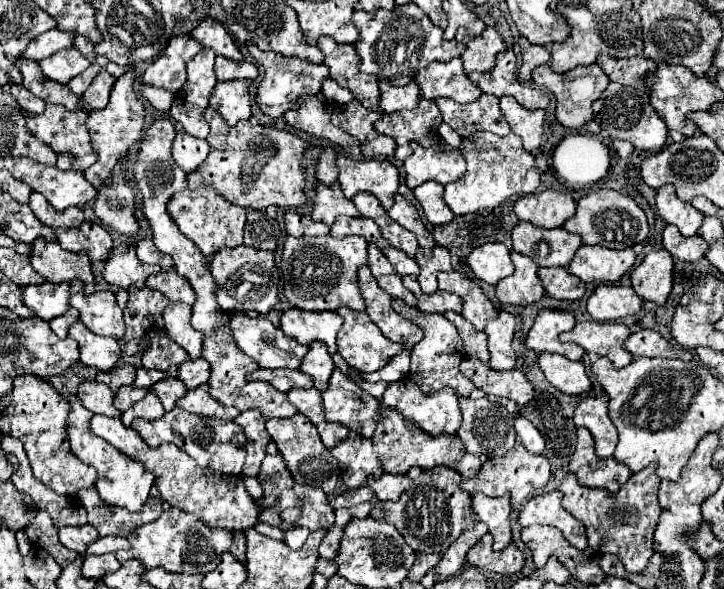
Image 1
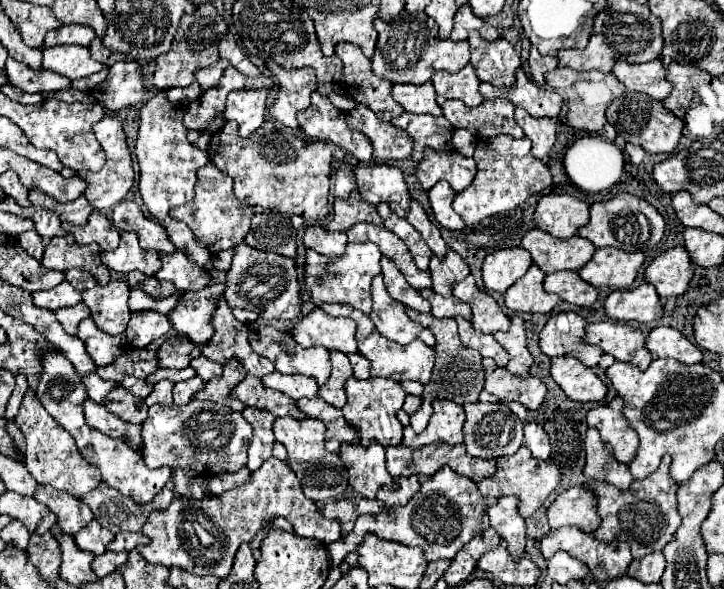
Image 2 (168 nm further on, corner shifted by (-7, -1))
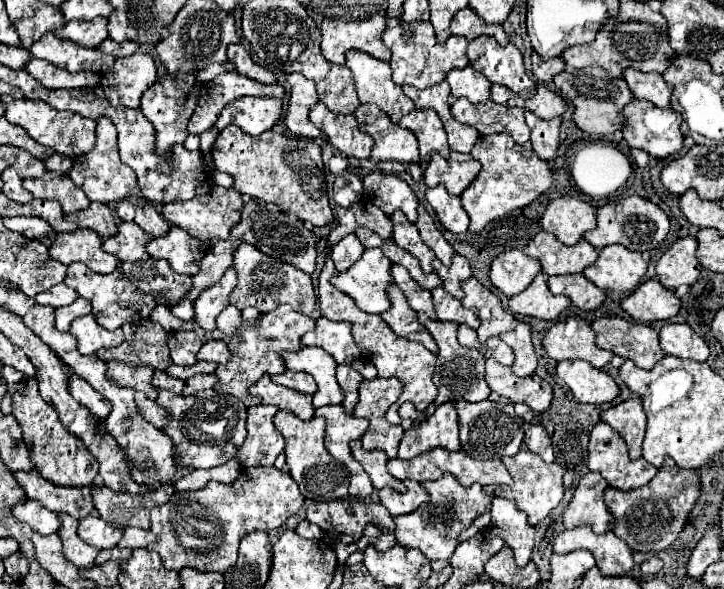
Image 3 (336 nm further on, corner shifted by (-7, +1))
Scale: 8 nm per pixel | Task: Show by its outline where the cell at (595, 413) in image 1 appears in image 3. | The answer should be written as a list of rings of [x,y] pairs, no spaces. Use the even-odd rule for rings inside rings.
[[[639,396],[605,410],[601,414],[601,420],[623,436],[629,446],[631,458],[641,458],[641,442],[645,436],[645,412]]]

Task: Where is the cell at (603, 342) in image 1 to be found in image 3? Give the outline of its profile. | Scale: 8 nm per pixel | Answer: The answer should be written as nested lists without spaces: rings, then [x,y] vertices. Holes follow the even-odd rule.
[[[611,316],[595,320],[591,328],[597,334],[599,348],[629,358],[643,370],[651,370],[665,356],[659,346],[659,334],[647,324]]]

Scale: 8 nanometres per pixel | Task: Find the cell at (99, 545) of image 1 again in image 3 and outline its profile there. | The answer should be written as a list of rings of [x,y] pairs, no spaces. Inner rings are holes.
[[[125,528],[125,534],[117,546],[119,548],[147,548],[147,544],[151,542],[155,542],[153,532],[139,530],[139,528]]]

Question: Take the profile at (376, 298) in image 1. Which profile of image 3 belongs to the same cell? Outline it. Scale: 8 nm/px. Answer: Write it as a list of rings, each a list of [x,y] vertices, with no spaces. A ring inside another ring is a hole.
[[[391,286],[389,288],[389,298],[391,298],[391,308],[387,312],[383,312],[383,320],[389,324],[389,328],[407,340],[419,342],[423,344],[429,352],[437,352],[437,344],[435,340],[431,340],[431,334],[423,328],[423,324],[417,320],[417,312],[409,308],[405,294],[401,292],[399,286]]]

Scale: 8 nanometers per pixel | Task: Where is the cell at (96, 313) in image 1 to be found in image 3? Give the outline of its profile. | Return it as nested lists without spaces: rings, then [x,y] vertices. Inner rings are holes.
[[[73,262],[67,268],[65,284],[73,286],[79,296],[87,298],[93,304],[95,320],[107,330],[117,330],[127,322],[139,322],[141,318],[147,318],[151,314],[151,310],[157,306],[155,298],[151,294],[137,290],[131,284],[131,280],[127,280],[119,270],[115,270],[111,274],[97,274],[93,270],[89,270],[83,262]]]

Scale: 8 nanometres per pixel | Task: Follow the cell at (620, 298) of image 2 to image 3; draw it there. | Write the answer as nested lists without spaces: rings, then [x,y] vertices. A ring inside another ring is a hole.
[[[653,278],[623,298],[621,306],[635,322],[655,322],[673,318],[681,310],[681,298]]]

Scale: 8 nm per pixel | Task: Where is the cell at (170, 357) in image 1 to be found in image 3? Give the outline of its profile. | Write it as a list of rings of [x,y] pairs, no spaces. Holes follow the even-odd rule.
[[[179,330],[169,336],[169,350],[173,364],[193,366],[197,362],[197,352],[201,348],[201,340],[195,332]]]

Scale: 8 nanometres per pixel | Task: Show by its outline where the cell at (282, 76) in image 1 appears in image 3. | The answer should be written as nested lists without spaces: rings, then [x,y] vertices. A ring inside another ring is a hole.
[[[287,74],[287,82],[291,86],[289,110],[285,116],[289,130],[303,138],[325,138],[323,132],[309,120],[309,110],[319,102],[315,84],[301,74]]]

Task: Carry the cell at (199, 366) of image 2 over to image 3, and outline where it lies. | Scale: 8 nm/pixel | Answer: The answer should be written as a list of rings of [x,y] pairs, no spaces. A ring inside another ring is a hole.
[[[209,340],[201,346],[199,360],[209,360],[209,362],[217,362],[217,364],[225,364],[231,358],[231,352],[227,348],[227,344],[223,340]]]

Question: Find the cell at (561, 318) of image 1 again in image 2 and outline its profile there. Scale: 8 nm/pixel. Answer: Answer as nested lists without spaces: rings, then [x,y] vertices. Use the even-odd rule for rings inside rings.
[[[553,314],[545,328],[539,334],[539,348],[543,354],[547,356],[573,356],[579,358],[585,366],[597,366],[603,350],[597,346],[587,346],[583,342],[583,334],[585,334],[585,320],[579,316],[579,324],[575,324],[569,334],[561,332],[557,328],[557,316]]]

